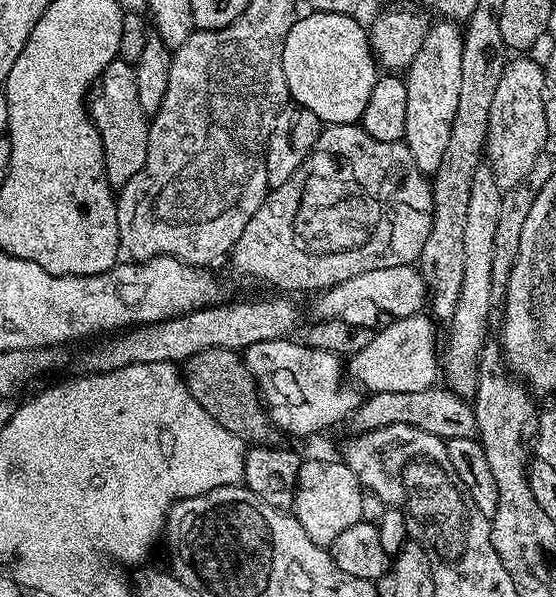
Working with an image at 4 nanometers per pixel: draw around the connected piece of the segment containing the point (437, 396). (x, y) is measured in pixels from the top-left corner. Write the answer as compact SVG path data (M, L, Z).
M430 388L423 392L379 392L369 394L358 405L351 415L351 422L357 425L358 431L374 430L391 424L407 424L419 428L423 432L431 432L431 436L443 439L477 438L477 421L473 415L473 407L464 398L458 398L447 388Z

